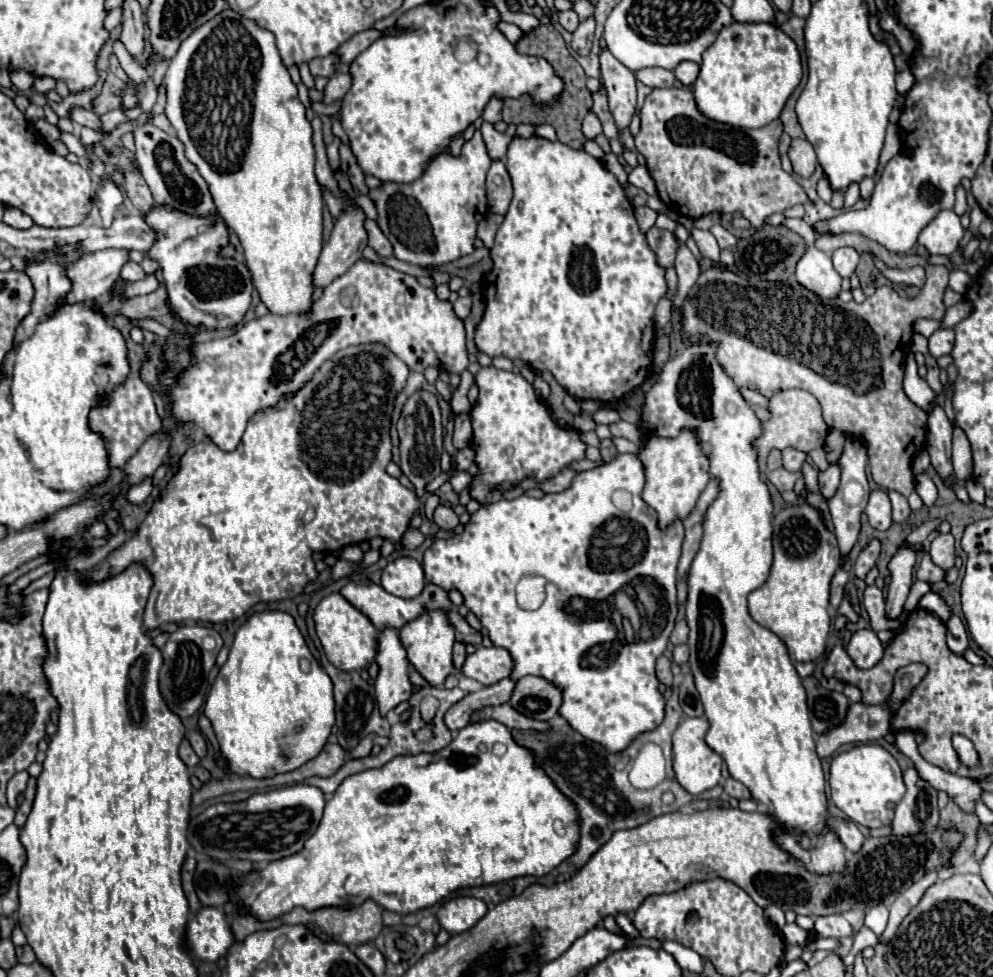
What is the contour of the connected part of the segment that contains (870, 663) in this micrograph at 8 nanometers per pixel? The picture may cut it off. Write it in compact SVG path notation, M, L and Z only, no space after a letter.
M865 628L865 630L857 630L851 636L851 640L847 644L847 652L859 668L873 668L883 656L883 646L881 646L877 634L873 630Z

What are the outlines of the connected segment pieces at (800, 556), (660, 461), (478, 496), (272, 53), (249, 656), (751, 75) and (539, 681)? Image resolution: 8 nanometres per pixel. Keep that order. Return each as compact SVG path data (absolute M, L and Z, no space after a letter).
M805 502L775 514L771 574L761 588L749 594L749 614L783 640L793 662L811 662L825 652L831 628L829 584L839 562L835 534L827 530L817 508Z
M683 428L675 438L649 436L643 440L639 456L645 464L645 478L647 478L643 500L657 510L659 526L665 528L675 518L683 520L693 510L699 494L703 492L703 488L711 478L709 456L701 450L701 440L697 436L697 430Z
M491 366L491 368L481 368L475 376L475 382L479 386L479 400L471 410L471 422L473 422L471 446L475 450L475 462L479 466L479 472L471 484L471 496L475 500L479 500L481 504L499 500L505 490L519 484L527 476L535 476L539 482L539 480L545 480L547 476L555 476L555 472L561 472L573 460L585 458L585 444L581 442L579 434L575 430L561 428L549 416L547 406L535 396L533 386L521 374L497 370Z
M225 8L223 12L219 12L217 16L213 16L211 20L207 20L205 24L201 24L195 32L191 32L183 44L179 46L179 52L175 54L175 58L171 60L167 72L165 72L165 90L167 90L167 106L165 106L165 116L169 118L171 126L177 132L177 138L185 144L185 152L187 158L199 168L201 176L207 180L209 188L211 188L211 196L215 200L215 206L219 208L219 216L223 218L223 222L239 236L241 246L245 250L245 260L247 260L247 268L253 276L253 284L261 294L263 304L273 312L273 314L291 314L291 312L305 312L311 306L311 272L317 264L319 252L323 248L323 220L321 220L321 210L323 210L323 192L321 186L317 184L315 172L313 172L313 164L315 164L315 148L313 148L313 130L311 130L311 122L305 116L305 106L301 104L299 96L297 96L297 86L293 84L287 66L283 64L279 50L275 46L275 36L265 30L259 28L253 20L243 18L241 14L237 14L231 8Z
M287 612L253 614L235 634L227 662L221 666L215 684L205 700L205 716L211 720L215 736L233 774L269 778L291 772L323 750L335 724L335 700L331 678L311 656L295 620Z
M733 22L705 50L693 94L699 112L709 120L737 128L761 128L779 118L801 76L797 46L785 32L765 22Z
M523 676L511 692L511 706L527 718L551 720L561 704L561 690L539 676Z

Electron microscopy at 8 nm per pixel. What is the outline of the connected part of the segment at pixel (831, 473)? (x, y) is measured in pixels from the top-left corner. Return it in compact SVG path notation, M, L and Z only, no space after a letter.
M829 464L827 470L819 472L817 482L819 482L819 490L821 490L821 494L823 494L825 498L831 498L831 496L835 494L835 490L837 490L837 486L839 486L839 474L841 474L839 464Z

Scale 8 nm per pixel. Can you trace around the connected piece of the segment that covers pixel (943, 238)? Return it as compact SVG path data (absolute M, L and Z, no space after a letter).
M941 210L919 234L919 244L929 250L929 254L951 256L965 230L959 222L959 216L953 210Z

